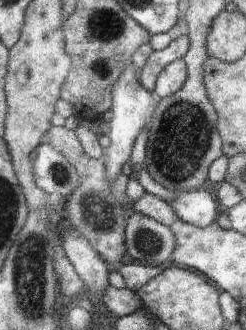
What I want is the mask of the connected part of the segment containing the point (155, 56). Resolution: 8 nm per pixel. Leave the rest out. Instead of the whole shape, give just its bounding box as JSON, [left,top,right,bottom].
[139,29,189,91]

